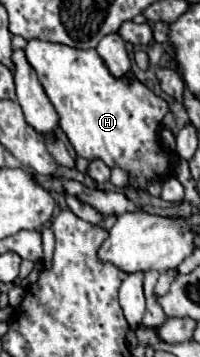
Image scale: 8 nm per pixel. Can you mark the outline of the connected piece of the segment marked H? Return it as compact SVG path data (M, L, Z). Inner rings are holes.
M29 40L25 54L29 64L35 68L39 82L43 84L51 104L59 114L59 128L67 134L77 156L83 156L89 160L99 158L109 168L115 168L115 166L121 168L129 176L127 188L133 188L133 190L145 190L145 186L151 180L163 182L171 178L177 164L177 154L163 148L157 138L161 120L169 112L169 104L157 94L153 94L145 84L141 84L133 72L117 78L109 72L105 60L95 50L77 50L65 44L53 44L43 40Z

